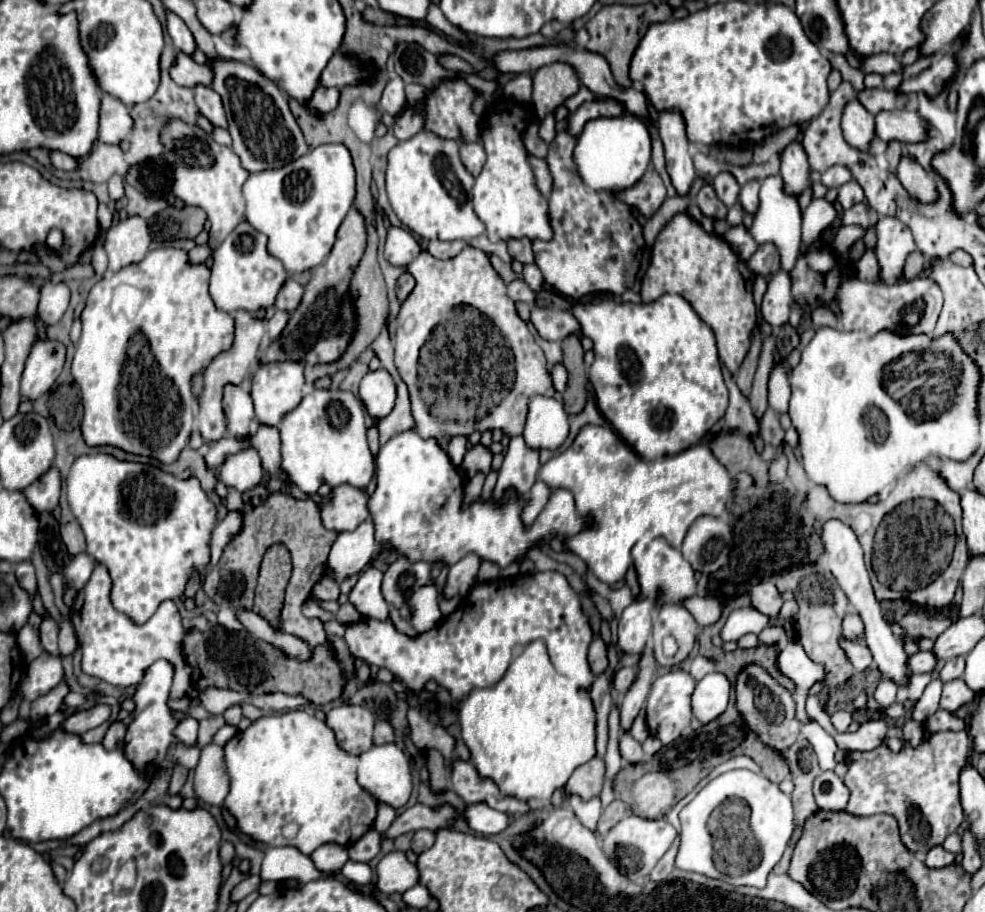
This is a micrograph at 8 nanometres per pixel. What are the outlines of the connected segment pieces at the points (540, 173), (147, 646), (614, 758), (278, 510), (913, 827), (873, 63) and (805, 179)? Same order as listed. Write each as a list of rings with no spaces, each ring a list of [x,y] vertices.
[[[531,156],[531,166],[535,166],[535,178],[537,178],[537,186],[539,186],[541,194],[549,196],[553,190],[553,176],[551,176],[547,160]]]
[[[95,566],[89,582],[83,590],[79,590],[75,604],[71,608],[71,622],[75,626],[79,648],[83,652],[81,668],[85,674],[105,680],[115,686],[135,686],[143,676],[143,670],[151,666],[155,660],[163,658],[171,662],[175,670],[173,678],[173,700],[183,698],[191,688],[191,666],[183,658],[183,638],[187,630],[181,624],[181,616],[177,612],[175,602],[163,602],[159,610],[147,620],[143,626],[135,626],[125,614],[119,614],[109,600],[111,578],[105,566]]]
[[[613,708],[609,714],[609,744],[607,744],[607,754],[605,754],[605,766],[607,766],[607,778],[615,778],[617,772],[623,768],[623,760],[619,754],[619,710]]]
[[[273,492],[261,506],[243,506],[245,526],[233,538],[233,542],[223,550],[223,556],[217,566],[203,580],[205,594],[221,606],[231,606],[235,610],[251,610],[253,608],[253,592],[257,586],[259,564],[267,548],[275,542],[281,542],[289,548],[293,558],[293,576],[285,590],[285,604],[281,610],[281,626],[287,634],[301,636],[309,646],[321,646],[327,642],[325,628],[317,622],[309,620],[301,614],[301,604],[311,596],[311,588],[321,580],[325,574],[327,554],[335,542],[335,532],[327,530],[319,518],[319,506],[313,500],[297,500],[291,494]]]
[[[961,730],[927,734],[919,748],[905,744],[899,754],[893,754],[885,744],[871,752],[851,752],[849,772],[845,774],[845,784],[851,790],[847,812],[855,816],[895,816],[907,850],[927,854],[965,822],[959,798],[959,770],[967,762],[967,750],[969,734]]]
[[[877,54],[875,58],[865,58],[865,62],[861,64],[861,70],[865,74],[869,72],[875,72],[879,76],[887,76],[891,72],[897,72],[897,74],[903,74],[903,64],[897,56],[893,54]]]
[[[789,144],[781,154],[781,178],[785,184],[785,192],[799,200],[799,196],[809,188],[811,168],[801,144]]]

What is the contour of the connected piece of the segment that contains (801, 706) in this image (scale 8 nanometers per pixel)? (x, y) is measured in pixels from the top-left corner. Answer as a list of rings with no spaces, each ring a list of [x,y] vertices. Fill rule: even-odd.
[[[787,642],[783,646],[783,652],[779,654],[777,660],[777,668],[783,676],[789,676],[796,685],[797,696],[795,697],[796,713],[798,719],[806,724],[811,721],[805,709],[806,698],[809,693],[809,688],[823,680],[823,668],[817,666],[803,650],[803,646],[799,642]],[[785,648],[789,650],[785,654]]]

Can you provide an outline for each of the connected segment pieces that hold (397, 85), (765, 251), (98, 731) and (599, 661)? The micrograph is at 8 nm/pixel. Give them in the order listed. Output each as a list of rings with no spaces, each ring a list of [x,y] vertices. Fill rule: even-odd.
[[[395,78],[395,80],[389,80],[385,90],[383,90],[383,96],[381,96],[381,110],[391,114],[391,116],[397,116],[407,104],[407,98],[405,98],[405,84],[401,78]]]
[[[761,244],[757,248],[757,252],[747,260],[747,266],[761,276],[769,276],[775,274],[781,266],[779,266],[779,252],[775,250],[773,244]]]
[[[103,722],[101,726],[97,726],[97,728],[93,728],[93,730],[89,730],[87,734],[83,734],[81,736],[81,740],[85,742],[85,744],[97,744],[97,742],[101,742],[103,740],[103,736],[105,736],[105,730],[107,730],[107,726],[109,726],[111,722]]]
[[[597,636],[589,648],[589,666],[595,676],[601,676],[609,670],[609,658],[607,658],[607,644],[601,636]]]

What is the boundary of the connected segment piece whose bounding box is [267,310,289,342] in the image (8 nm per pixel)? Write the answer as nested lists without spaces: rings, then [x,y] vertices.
[[[277,310],[277,312],[273,314],[273,318],[269,320],[269,328],[267,328],[271,342],[273,342],[273,340],[277,340],[277,338],[281,336],[283,328],[287,326],[287,320],[289,320],[289,314],[287,314],[287,312],[281,312],[281,310]]]

